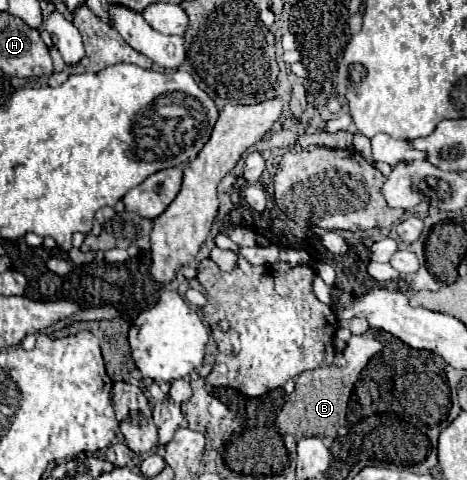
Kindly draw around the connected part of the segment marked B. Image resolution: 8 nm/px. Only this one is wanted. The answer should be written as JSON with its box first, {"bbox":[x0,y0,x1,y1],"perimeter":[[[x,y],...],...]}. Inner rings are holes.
{"bbox":[276,335,382,439],"perimeter":[[[358,335],[350,337],[346,345],[346,367],[322,367],[314,371],[304,371],[296,379],[296,389],[286,399],[280,415],[276,417],[276,427],[280,433],[290,433],[296,439],[302,437],[336,437],[336,431],[346,423],[346,413],[350,393],[354,383],[360,377],[360,371],[366,367],[372,355],[382,349],[382,343],[376,341],[372,335]]]}

